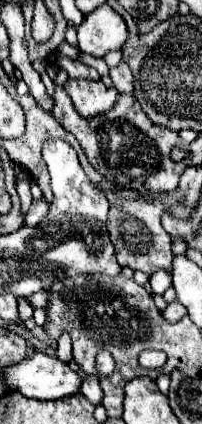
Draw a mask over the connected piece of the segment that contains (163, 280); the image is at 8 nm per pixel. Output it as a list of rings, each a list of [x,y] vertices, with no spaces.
[[[160,270],[151,276],[149,283],[156,295],[162,295],[172,285],[172,276],[168,272]]]

